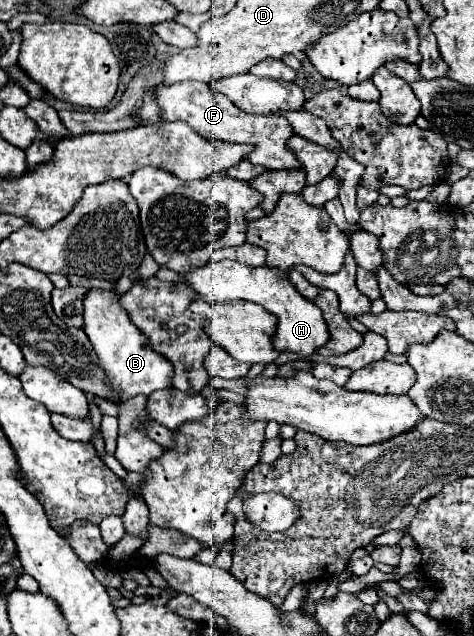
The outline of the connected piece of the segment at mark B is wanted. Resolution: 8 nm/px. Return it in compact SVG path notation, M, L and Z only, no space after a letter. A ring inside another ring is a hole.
M91 289L87 291L83 305L85 305L83 331L87 333L97 353L97 363L101 365L109 379L107 383L109 391L115 393L119 401L127 401L137 395L151 397L151 393L167 389L171 385L173 365L169 365L169 361L163 355L151 349L145 335L131 323L127 311L121 309L119 295L115 291Z

